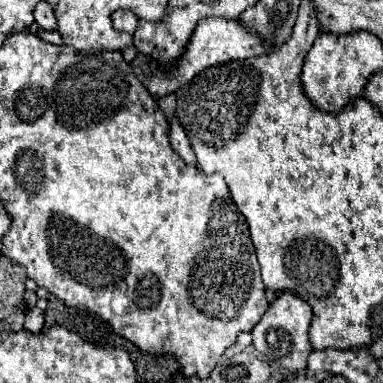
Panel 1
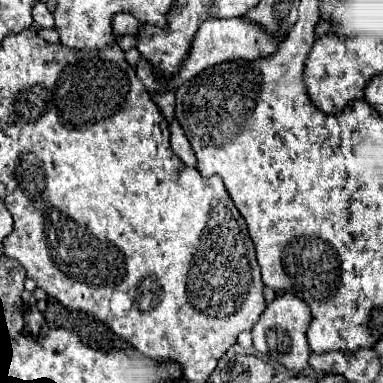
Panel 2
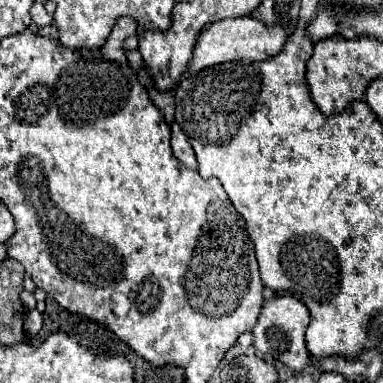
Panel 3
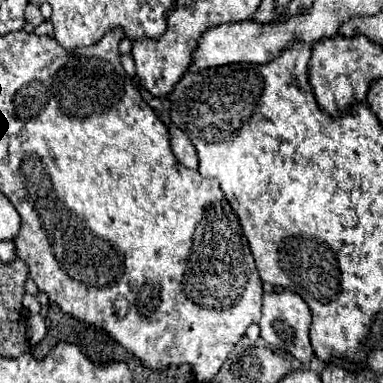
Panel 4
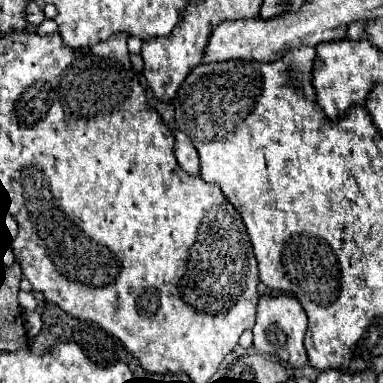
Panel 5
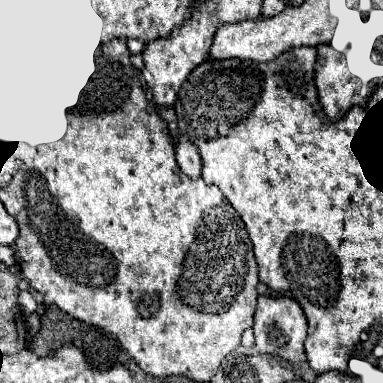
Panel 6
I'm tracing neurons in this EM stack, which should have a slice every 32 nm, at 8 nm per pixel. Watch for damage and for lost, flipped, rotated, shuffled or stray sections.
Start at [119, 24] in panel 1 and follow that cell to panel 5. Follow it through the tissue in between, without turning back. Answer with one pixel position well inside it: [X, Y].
[110, 227]

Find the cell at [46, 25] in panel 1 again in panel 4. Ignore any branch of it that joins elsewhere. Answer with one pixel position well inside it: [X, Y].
[34, 16]

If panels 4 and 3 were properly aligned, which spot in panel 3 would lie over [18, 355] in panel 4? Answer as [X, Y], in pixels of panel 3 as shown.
[15, 347]

